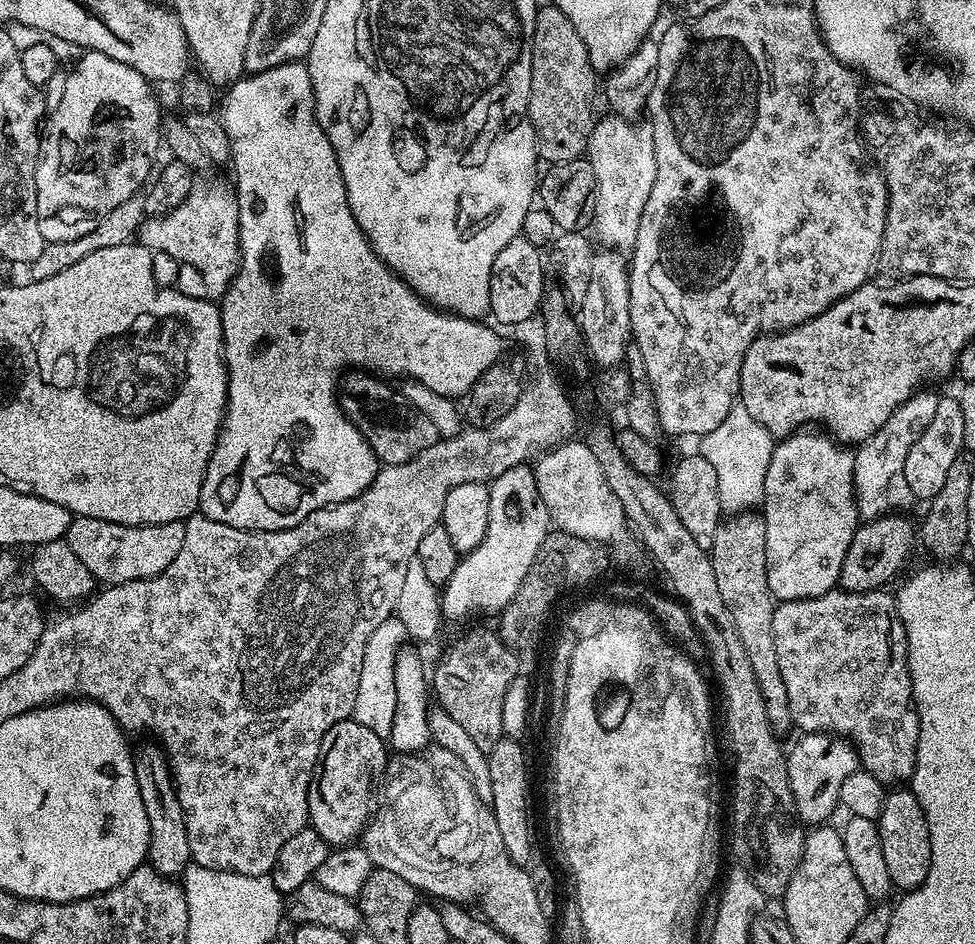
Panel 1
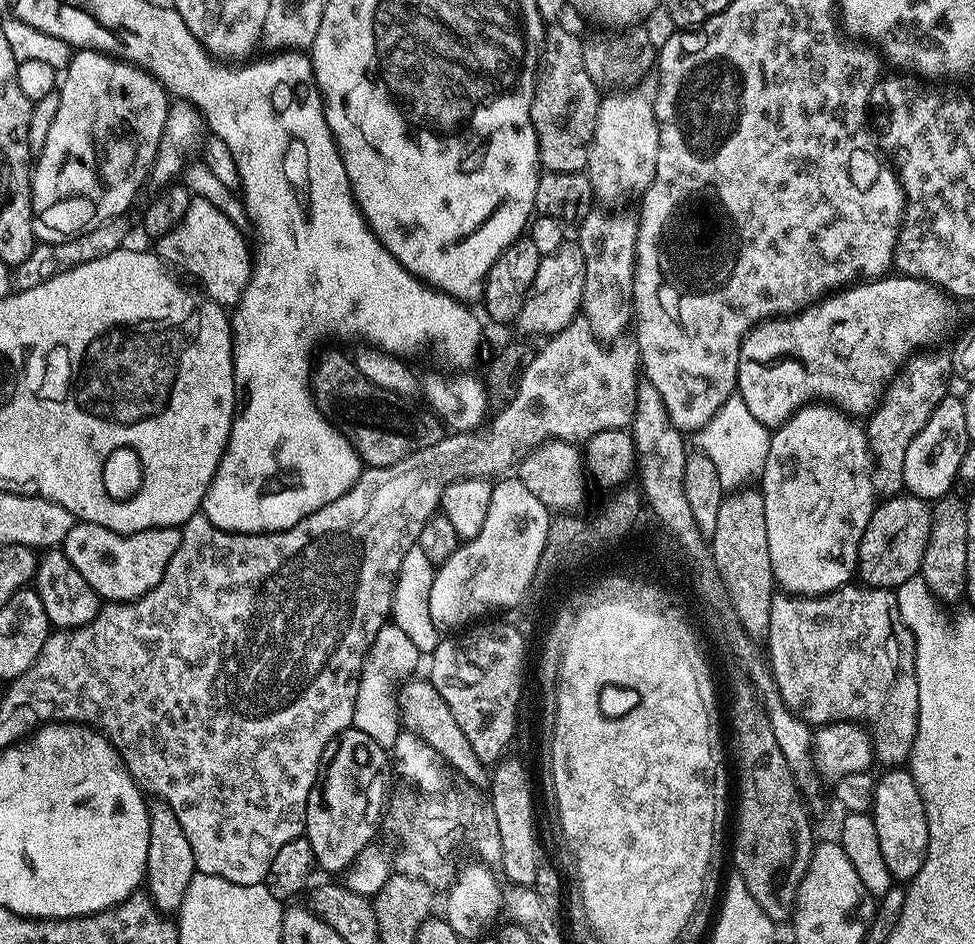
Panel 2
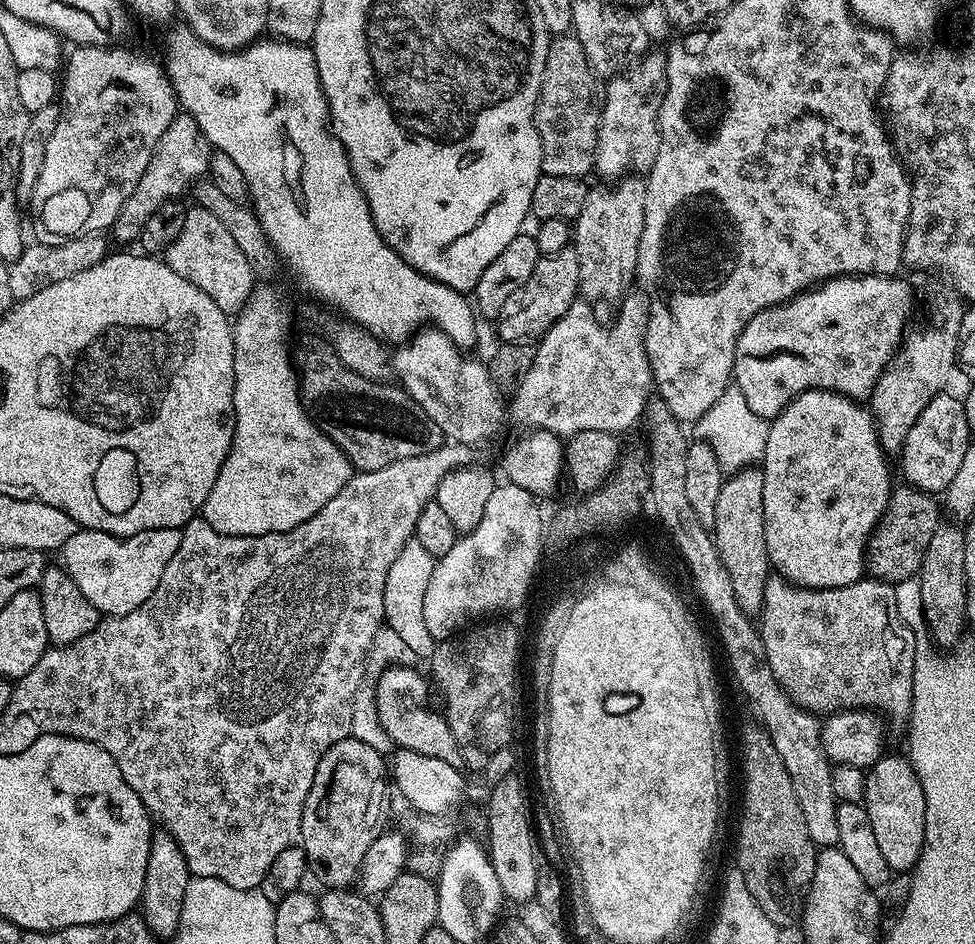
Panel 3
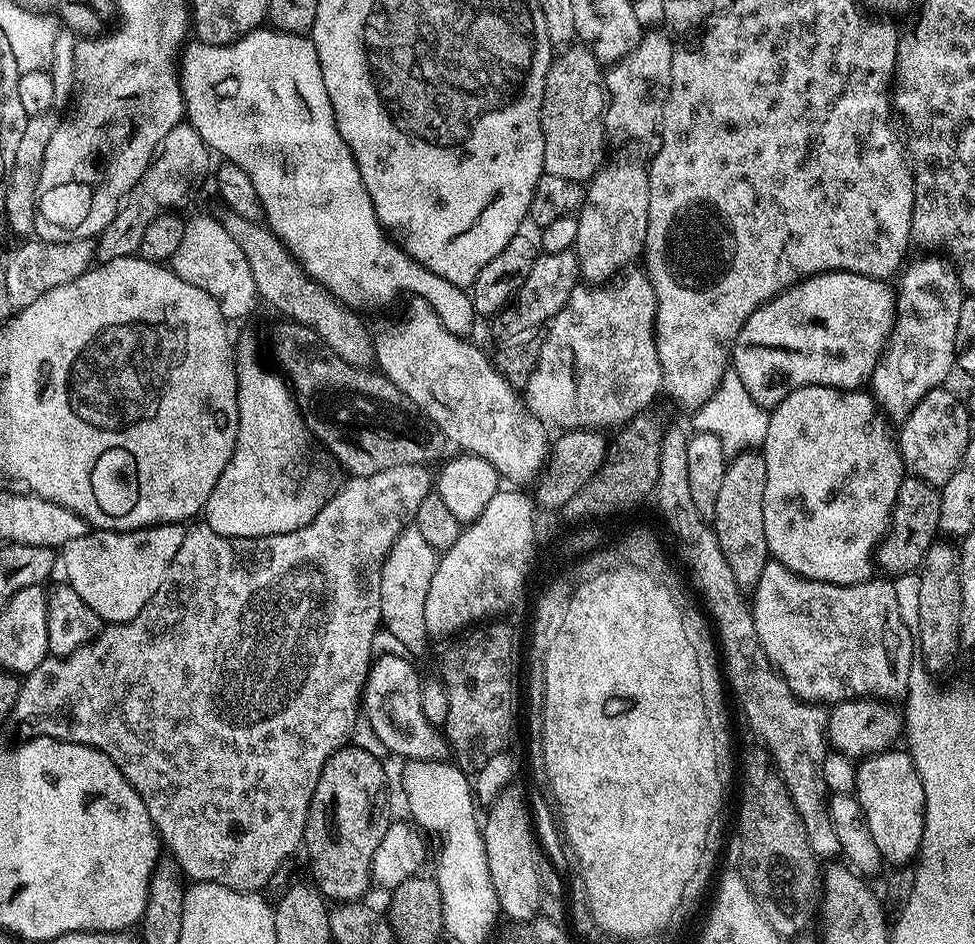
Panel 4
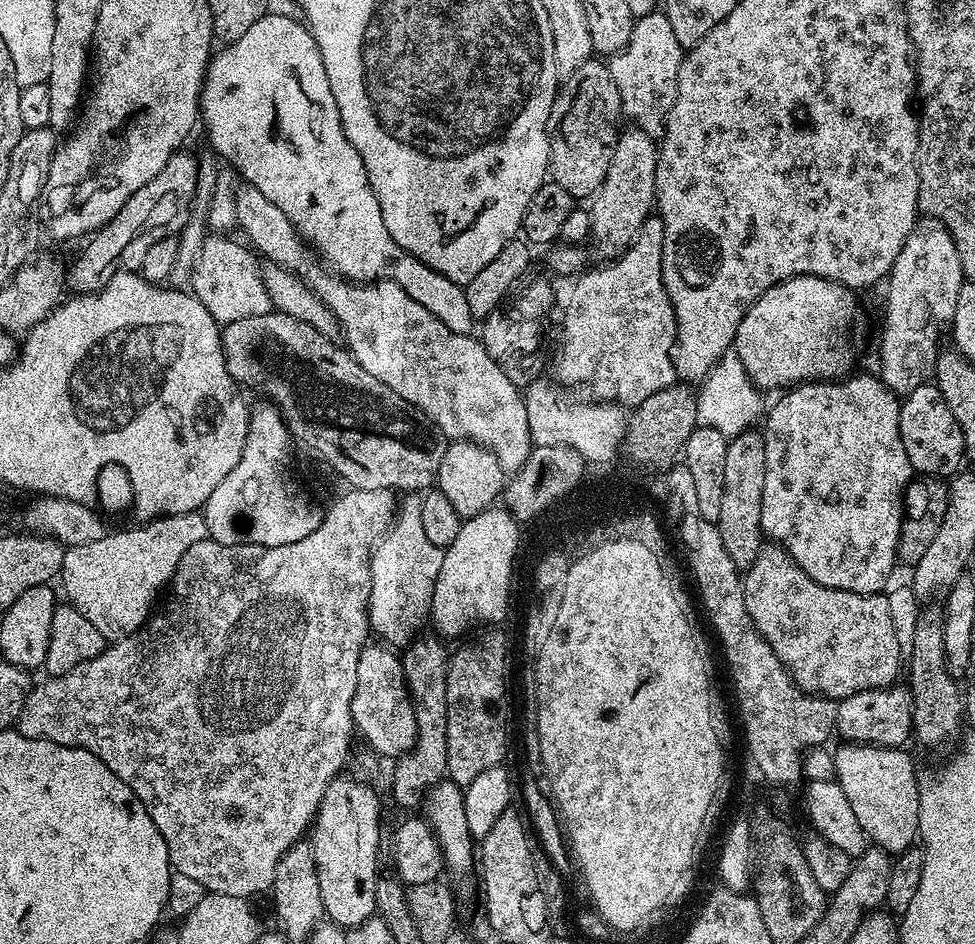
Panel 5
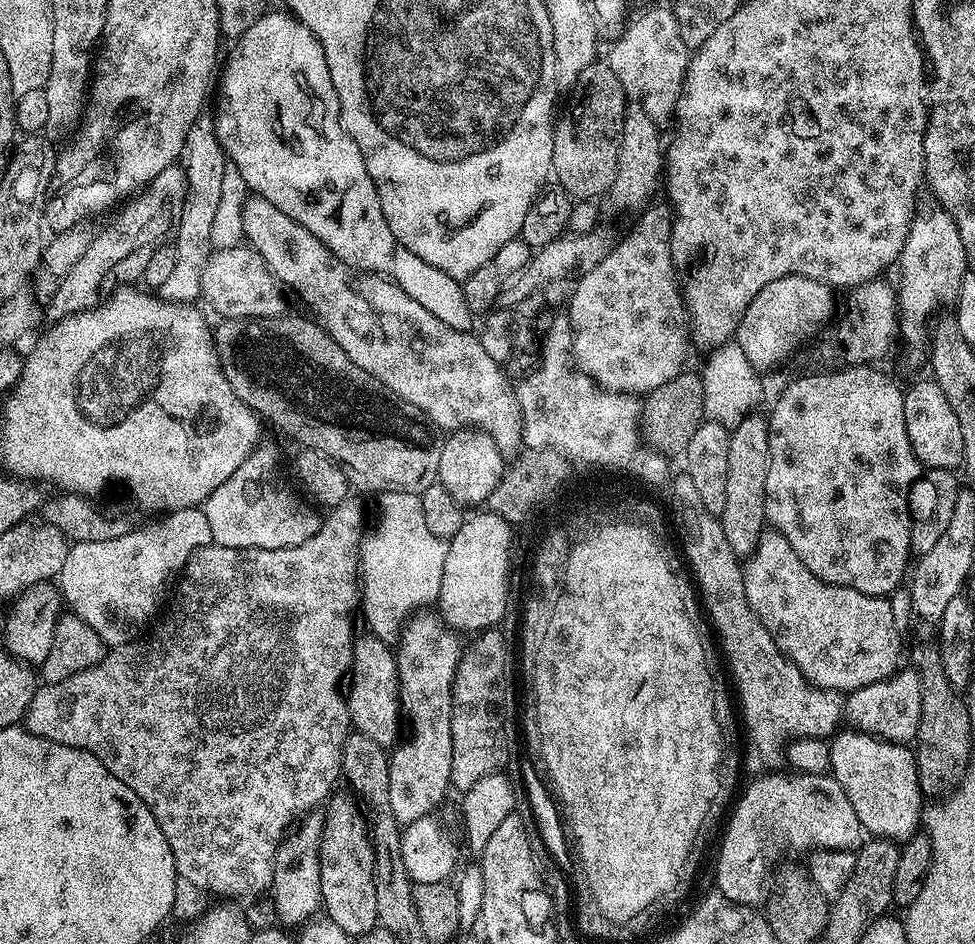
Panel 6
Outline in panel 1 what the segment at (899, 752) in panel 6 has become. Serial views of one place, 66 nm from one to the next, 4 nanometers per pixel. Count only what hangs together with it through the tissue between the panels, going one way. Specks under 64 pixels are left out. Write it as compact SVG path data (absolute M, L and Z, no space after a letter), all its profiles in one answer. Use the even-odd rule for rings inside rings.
M907 787L889 791L884 798L884 809L878 821L882 838L882 855L890 870L893 889L911 890L922 886L930 870L930 830L918 798Z

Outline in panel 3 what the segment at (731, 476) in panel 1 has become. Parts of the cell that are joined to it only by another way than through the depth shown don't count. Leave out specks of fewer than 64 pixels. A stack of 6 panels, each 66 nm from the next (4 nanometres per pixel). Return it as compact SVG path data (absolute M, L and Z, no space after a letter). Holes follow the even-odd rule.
M735 386L726 389L722 398L718 398L718 402L714 402L714 406L710 406L710 410L706 410L706 414L702 414L702 418L694 424L695 435L706 441L714 454L718 454L718 462L728 474L737 472L739 468L751 468L763 461L768 426L769 421L750 410L746 394L742 394L742 390Z

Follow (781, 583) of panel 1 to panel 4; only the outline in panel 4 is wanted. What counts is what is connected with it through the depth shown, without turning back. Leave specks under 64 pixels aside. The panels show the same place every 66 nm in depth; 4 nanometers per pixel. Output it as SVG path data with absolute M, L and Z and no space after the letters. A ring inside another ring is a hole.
M806 386L805 388L799 388L789 394L789 396L777 404L775 408L768 412L768 425L766 426L766 438L762 445L762 451L766 458L766 494L762 494L762 522L766 526L766 546L768 547L768 554L771 559L776 560L782 566L786 566L790 570L794 570L794 574L799 576L805 576L811 580L817 580L818 582L830 582L831 584L861 584L864 580L873 579L874 572L872 572L872 564L874 568L874 557L877 555L878 549L881 547L882 541L885 536L888 535L888 526L892 522L892 512L896 509L896 499L898 498L898 490L902 486L906 475L906 469L904 466L904 460L900 456L900 445L897 437L890 429L889 421L886 419L884 413L880 409L880 405L876 402L876 397L872 395L868 390L857 390L854 388L831 388L830 386Z

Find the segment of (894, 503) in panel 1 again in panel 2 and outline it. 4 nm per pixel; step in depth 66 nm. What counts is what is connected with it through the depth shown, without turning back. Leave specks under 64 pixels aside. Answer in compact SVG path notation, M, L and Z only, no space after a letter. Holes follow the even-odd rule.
M928 350L917 354L904 365L899 376L889 385L883 400L866 420L868 438L868 455L874 461L870 471L872 485L881 497L887 498L905 491L904 459L910 442L926 422L930 422L930 414L934 414L934 406L942 402L942 398L950 395L948 380L953 379L952 358L947 351Z

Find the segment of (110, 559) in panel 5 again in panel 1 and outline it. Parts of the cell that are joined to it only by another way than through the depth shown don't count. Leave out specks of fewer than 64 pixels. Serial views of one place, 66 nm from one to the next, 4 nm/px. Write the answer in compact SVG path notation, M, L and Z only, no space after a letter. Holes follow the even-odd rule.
M78 516L73 519L72 525L68 528L68 545L82 558L86 570L97 581L105 585L125 584L128 580L149 580L151 576L162 574L170 562L182 550L182 542L186 542L185 521L175 520L174 522L162 522L161 524L119 524L118 522L106 522L102 518L86 518Z

